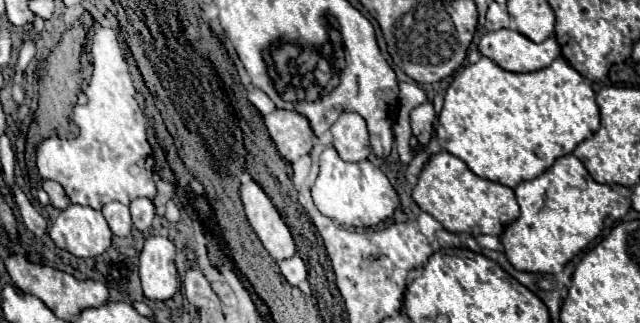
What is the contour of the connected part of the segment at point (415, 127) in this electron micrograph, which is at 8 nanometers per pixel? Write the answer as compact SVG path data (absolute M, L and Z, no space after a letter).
M429 102L419 104L417 108L413 108L409 112L409 120L411 120L411 132L413 132L413 136L423 146L427 146L429 140L433 138L433 122L435 122L433 104L429 104Z

